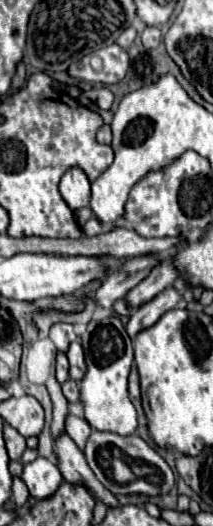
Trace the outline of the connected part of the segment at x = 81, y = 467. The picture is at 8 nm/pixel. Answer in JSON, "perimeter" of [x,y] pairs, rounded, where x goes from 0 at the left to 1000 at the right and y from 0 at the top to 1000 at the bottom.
{"perimeter":[[[286,825],[268,833],[258,859],[268,859],[268,875],[277,875],[277,894],[305,909],[305,916],[399,924],[455,951],[474,951],[512,966],[568,962],[559,951],[512,932],[493,932],[493,924],[474,924],[474,916],[455,916],[446,901],[418,894],[418,882],[399,878],[390,859],[352,848],[352,840],[315,825]]]}

